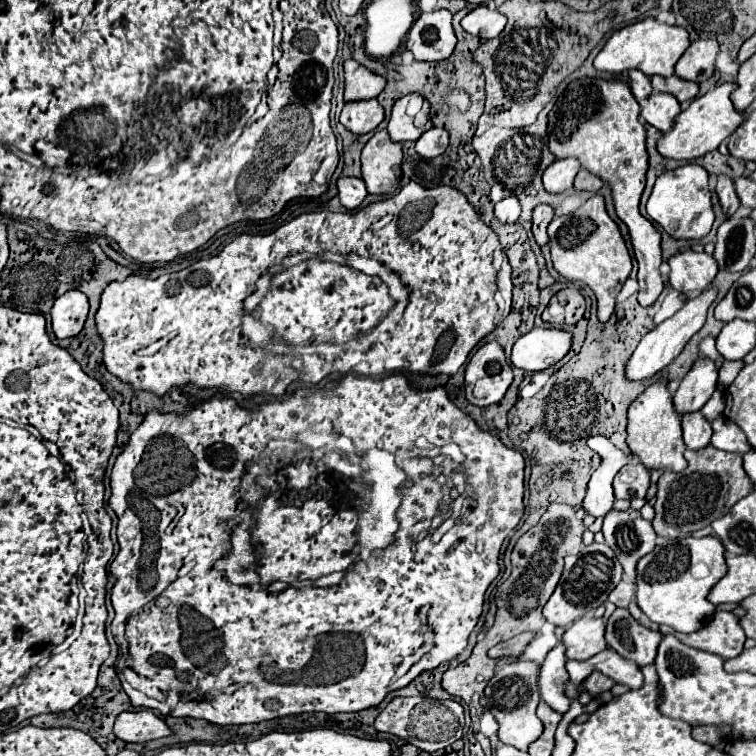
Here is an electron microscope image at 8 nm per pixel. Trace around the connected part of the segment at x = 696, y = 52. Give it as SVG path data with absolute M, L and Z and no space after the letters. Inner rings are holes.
M714 39L694 41L676 63L676 75L694 83L710 79L714 75L714 61L718 51L720 47Z

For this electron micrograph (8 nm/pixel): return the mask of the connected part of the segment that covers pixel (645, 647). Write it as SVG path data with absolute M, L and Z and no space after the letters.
M616 609L606 623L606 643L622 657L636 661L640 667L654 663L662 633L640 625L628 609Z

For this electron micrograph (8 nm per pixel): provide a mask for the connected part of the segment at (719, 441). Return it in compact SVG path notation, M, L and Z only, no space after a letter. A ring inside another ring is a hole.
M724 415L712 421L712 445L716 449L736 451L736 453L746 453L752 449L742 429L734 421L726 419Z

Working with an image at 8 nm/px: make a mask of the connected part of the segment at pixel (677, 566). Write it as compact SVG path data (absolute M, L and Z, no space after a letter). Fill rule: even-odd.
M714 535L702 539L680 537L656 545L652 553L638 561L636 571L638 575L634 601L640 605L644 615L650 617L654 623L670 625L676 631L694 633L702 629L706 619L712 619L716 611L716 607L706 599L706 595L710 593L712 585L726 575L724 549Z

